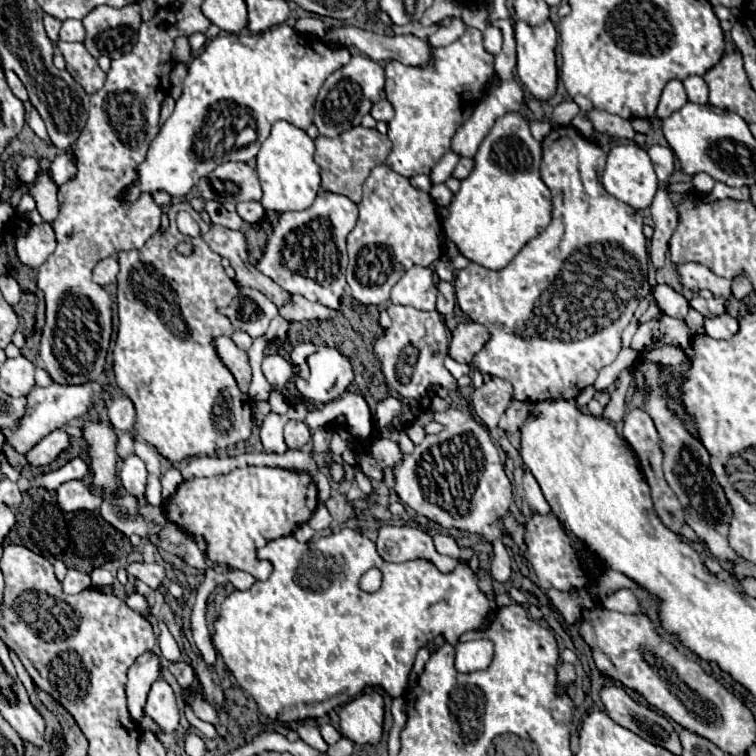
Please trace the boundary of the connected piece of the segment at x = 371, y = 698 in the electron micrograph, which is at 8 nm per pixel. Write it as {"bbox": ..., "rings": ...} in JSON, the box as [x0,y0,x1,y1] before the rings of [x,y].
{"bbox":[339,693,383,745],"rings":[[[363,693],[339,711],[341,735],[357,745],[379,743],[383,737],[383,697],[379,693]]]}

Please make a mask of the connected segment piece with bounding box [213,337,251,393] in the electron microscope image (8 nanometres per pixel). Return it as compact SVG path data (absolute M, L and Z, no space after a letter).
M215 337L213 343L215 343L217 355L221 357L223 365L233 373L239 389L247 393L249 383L251 383L251 369L249 369L247 353L241 351L229 337Z

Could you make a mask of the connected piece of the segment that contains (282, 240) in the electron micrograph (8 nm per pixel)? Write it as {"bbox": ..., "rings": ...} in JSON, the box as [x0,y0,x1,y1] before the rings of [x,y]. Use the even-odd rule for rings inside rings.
{"bbox":[257,191,357,309],"rings":[[[319,191],[315,203],[305,211],[287,211],[279,217],[277,227],[267,239],[263,257],[257,261],[257,269],[271,277],[279,287],[293,295],[303,295],[309,301],[337,309],[345,291],[345,267],[347,267],[347,233],[357,223],[357,205],[345,197],[329,191]],[[307,239],[307,241],[303,241]],[[287,263],[297,263],[291,269]],[[303,263],[303,269],[301,265]]]}

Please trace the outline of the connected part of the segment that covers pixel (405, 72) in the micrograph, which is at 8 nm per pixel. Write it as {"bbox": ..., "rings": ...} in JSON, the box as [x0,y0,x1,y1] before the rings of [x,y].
{"bbox":[385,27,495,177],"rings":[[[467,27],[465,33],[457,41],[453,41],[445,47],[433,49],[431,59],[425,67],[411,67],[411,65],[403,65],[399,61],[389,61],[385,65],[385,93],[387,93],[387,99],[391,101],[391,105],[395,107],[395,117],[391,119],[389,131],[387,131],[387,135],[393,143],[393,151],[387,157],[387,165],[403,177],[413,177],[419,173],[429,175],[433,165],[449,151],[451,137],[461,127],[461,123],[467,119],[467,115],[473,111],[475,103],[483,97],[487,83],[493,75],[495,75],[493,55],[489,51],[485,51],[483,33],[475,27]]]}

